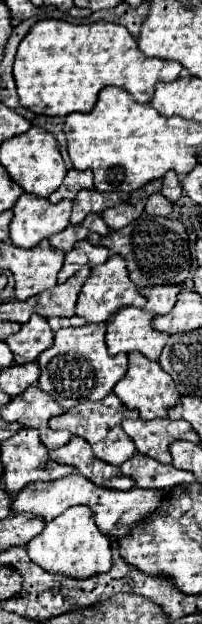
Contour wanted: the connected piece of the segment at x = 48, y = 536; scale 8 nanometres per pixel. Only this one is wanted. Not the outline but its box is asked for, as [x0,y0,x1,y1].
[27,507,113,579]

